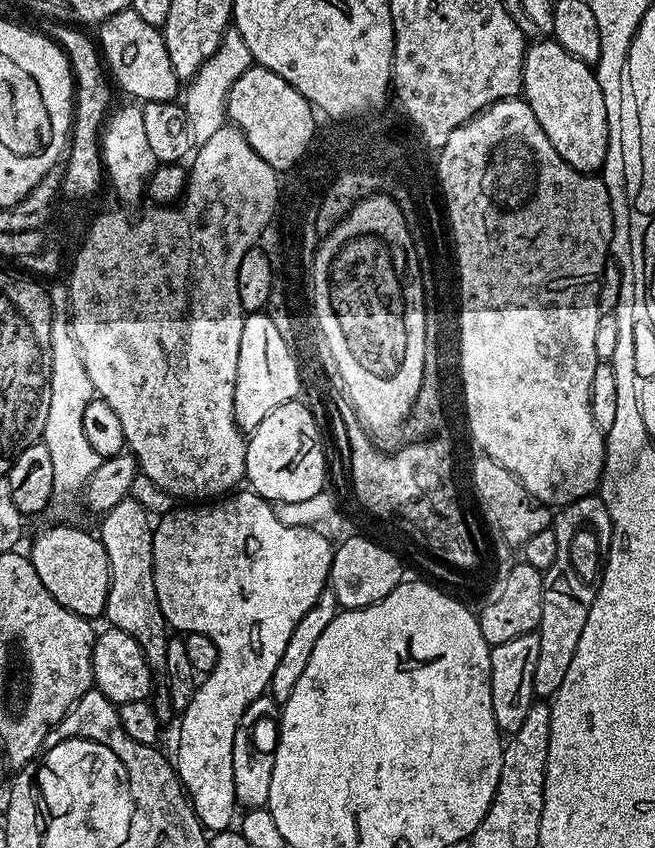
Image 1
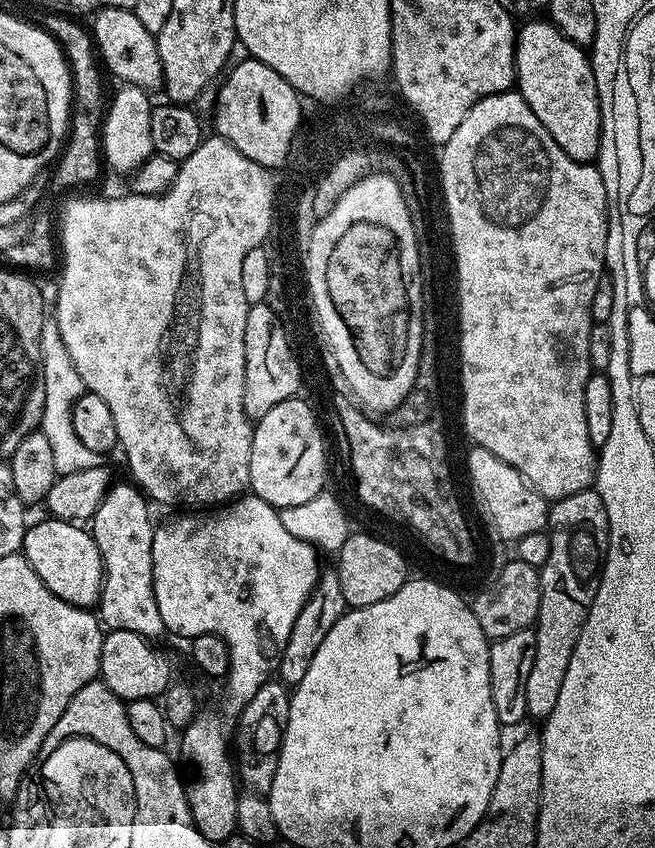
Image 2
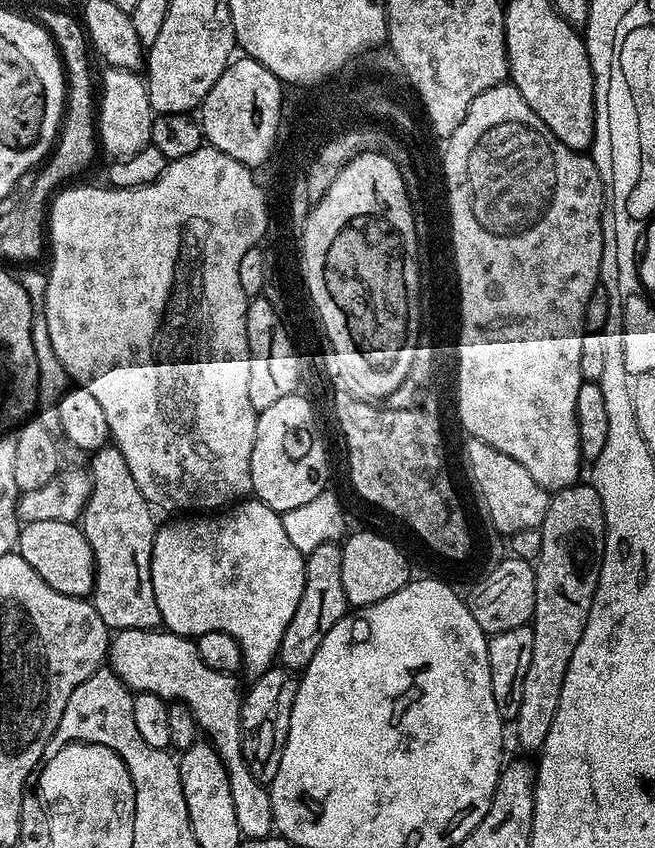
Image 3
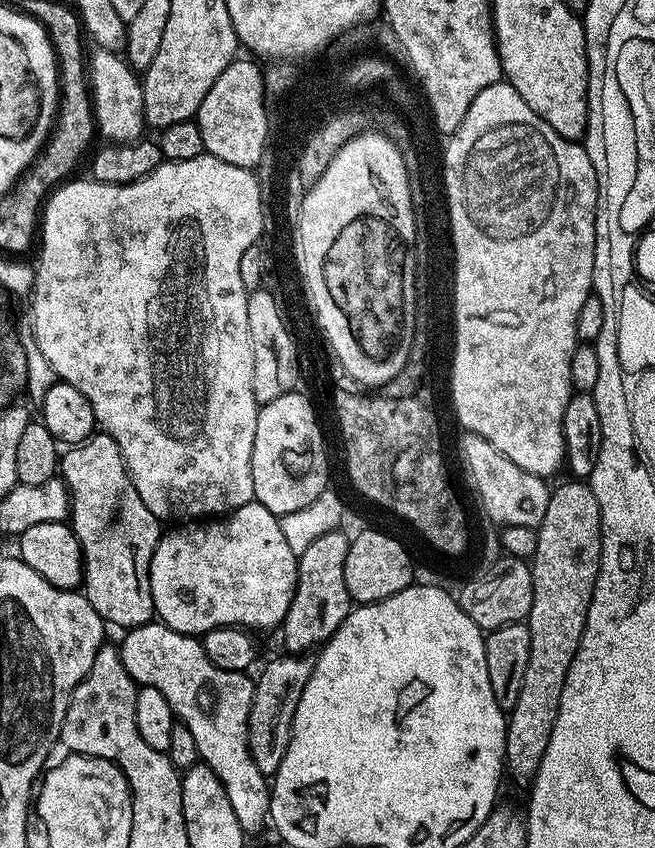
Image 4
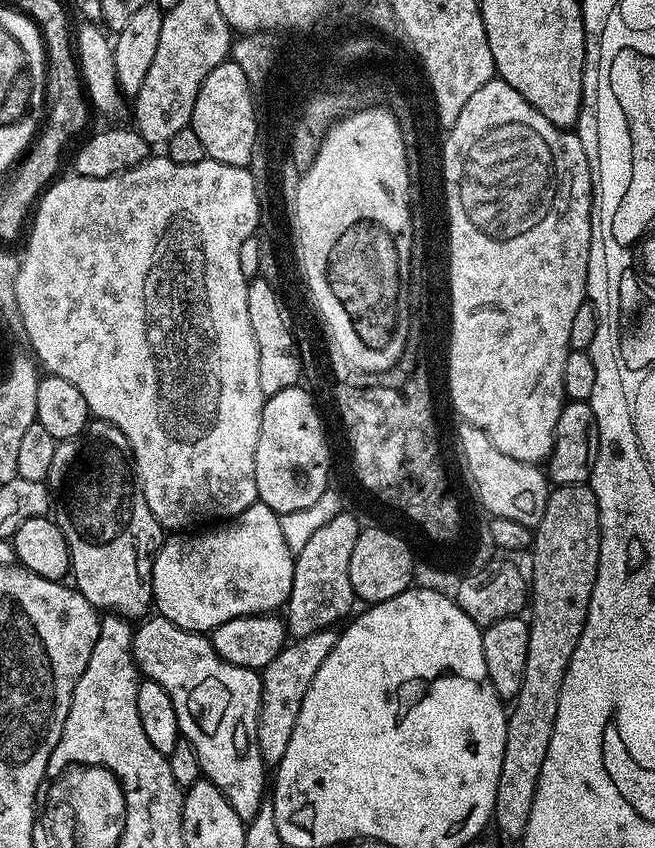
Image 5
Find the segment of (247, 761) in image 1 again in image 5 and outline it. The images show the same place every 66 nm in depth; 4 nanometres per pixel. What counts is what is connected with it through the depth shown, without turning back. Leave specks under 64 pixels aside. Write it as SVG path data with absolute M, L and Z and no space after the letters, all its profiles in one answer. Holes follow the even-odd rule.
M329 630L310 634L301 640L293 639L285 643L284 648L262 669L260 685L260 713L258 714L258 750L262 754L265 765L275 766L286 754L286 746L290 746L290 734L294 734L294 726L298 718L298 710L302 710L302 698L314 682L314 674L318 674L318 666L326 662L326 654L334 646L337 633Z

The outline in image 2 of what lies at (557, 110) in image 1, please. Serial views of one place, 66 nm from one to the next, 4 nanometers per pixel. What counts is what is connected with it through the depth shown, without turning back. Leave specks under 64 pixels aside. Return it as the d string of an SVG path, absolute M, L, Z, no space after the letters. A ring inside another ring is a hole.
M532 18L529 24L521 23L516 34L516 78L515 87L534 110L534 115L538 117L538 122L550 130L550 138L570 154L570 158L592 162L597 159L600 150L600 113L602 111L602 101L598 94L598 86L594 82L594 70L591 69L589 53L581 45L570 42L566 34L562 34L555 24L547 19Z

